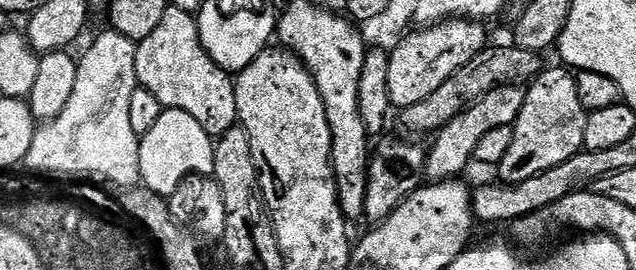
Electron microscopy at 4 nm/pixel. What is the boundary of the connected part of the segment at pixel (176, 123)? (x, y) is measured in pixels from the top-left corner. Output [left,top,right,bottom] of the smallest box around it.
[139,109,215,199]

